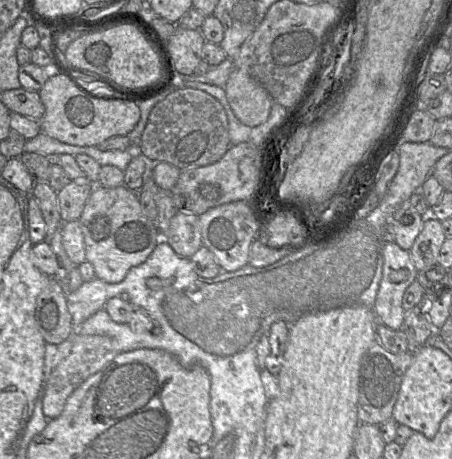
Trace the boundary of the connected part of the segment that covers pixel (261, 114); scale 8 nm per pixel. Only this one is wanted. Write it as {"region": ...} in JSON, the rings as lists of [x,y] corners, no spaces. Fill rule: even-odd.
{"region":[[[234,67],[224,89],[228,103],[241,123],[256,127],[267,121],[273,99],[245,70]]]}

